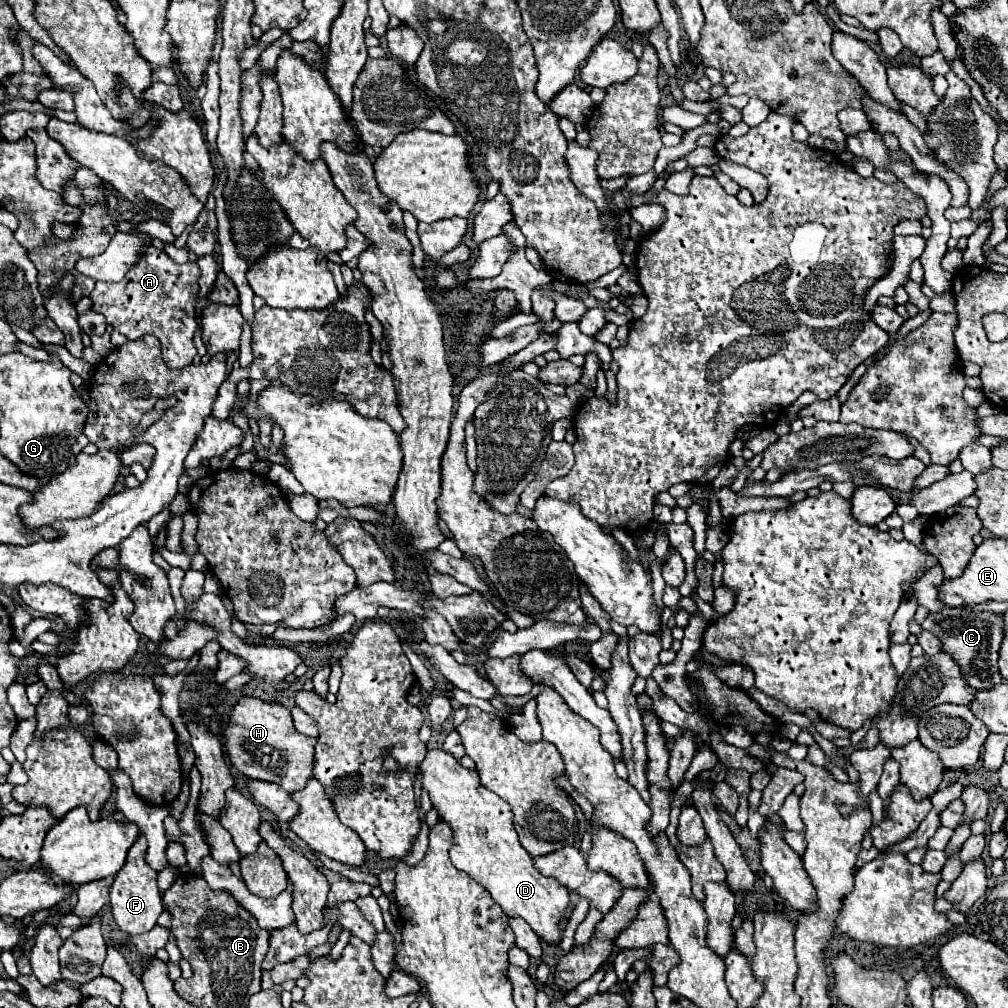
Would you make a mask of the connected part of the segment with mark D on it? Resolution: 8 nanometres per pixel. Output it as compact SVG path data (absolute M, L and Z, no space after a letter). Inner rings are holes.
M427 749L415 775L423 791L429 793L439 819L453 829L453 847L449 849L451 863L485 885L507 915L523 917L541 939L557 945L561 941L557 921L571 913L569 891L557 879L541 875L533 867L531 855L523 849L511 825L511 807L481 785L475 769L463 767L445 749Z

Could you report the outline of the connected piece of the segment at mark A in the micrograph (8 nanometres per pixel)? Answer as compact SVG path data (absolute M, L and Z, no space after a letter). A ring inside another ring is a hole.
M147 245L143 257L127 271L127 277L119 283L97 281L91 291L93 311L103 313L107 323L127 339L141 339L143 335L155 335L161 341L163 359L171 369L183 369L191 365L197 355L193 345L193 333L197 329L193 297L199 291L197 263L177 265L169 255L153 245Z

